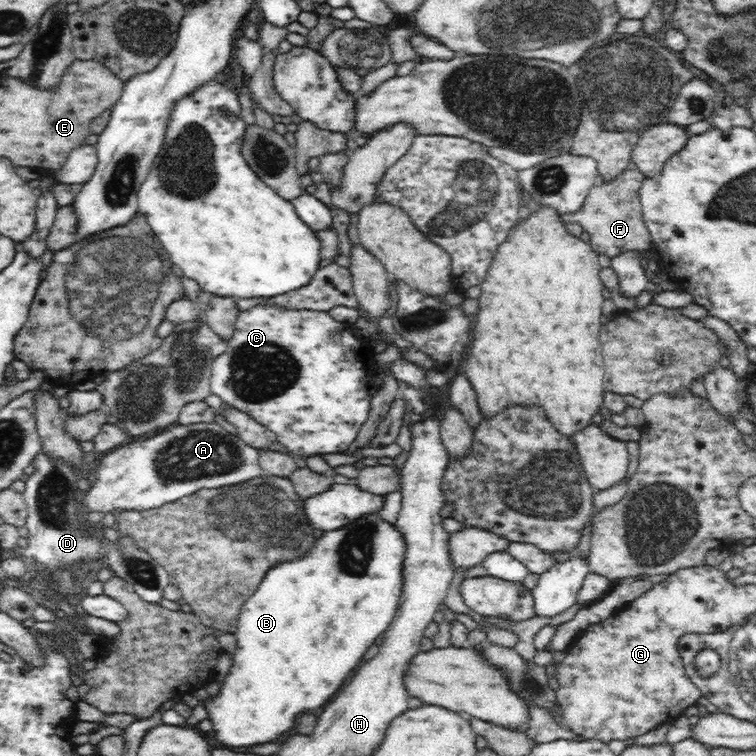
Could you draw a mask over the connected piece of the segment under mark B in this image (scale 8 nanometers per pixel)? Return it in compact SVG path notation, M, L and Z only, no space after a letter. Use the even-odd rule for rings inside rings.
M363 515L354 522L347 523L346 526L338 529L326 531L320 540L316 540L314 550L296 562L284 561L284 564L278 564L266 572L260 586L251 594L250 598L242 605L238 617L238 626L235 628L237 638L235 653L231 654L232 665L225 675L224 680L218 683L220 691L215 696L202 696L202 705L206 710L208 722L211 724L212 734L223 748L242 748L262 746L262 744L270 744L276 740L282 740L290 730L296 725L296 718L304 713L314 710L318 712L333 700L335 695L344 687L346 678L350 676L350 672L356 669L362 662L366 650L378 640L378 636L382 634L390 621L393 619L397 609L397 602L401 596L402 588L402 569L404 569L406 556L406 543L402 543L401 533L394 530L392 526L388 526L385 521L380 520L378 516Z

